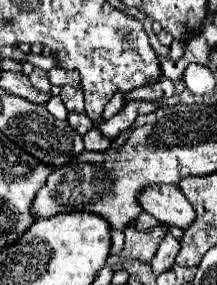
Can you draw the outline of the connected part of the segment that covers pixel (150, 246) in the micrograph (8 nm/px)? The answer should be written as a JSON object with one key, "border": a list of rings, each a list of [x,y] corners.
{"border":[[[158,224],[156,228],[152,228],[148,232],[140,232],[136,226],[128,226],[124,230],[126,244],[124,244],[120,258],[134,258],[140,262],[150,262],[166,234],[168,234],[166,224]]]}

